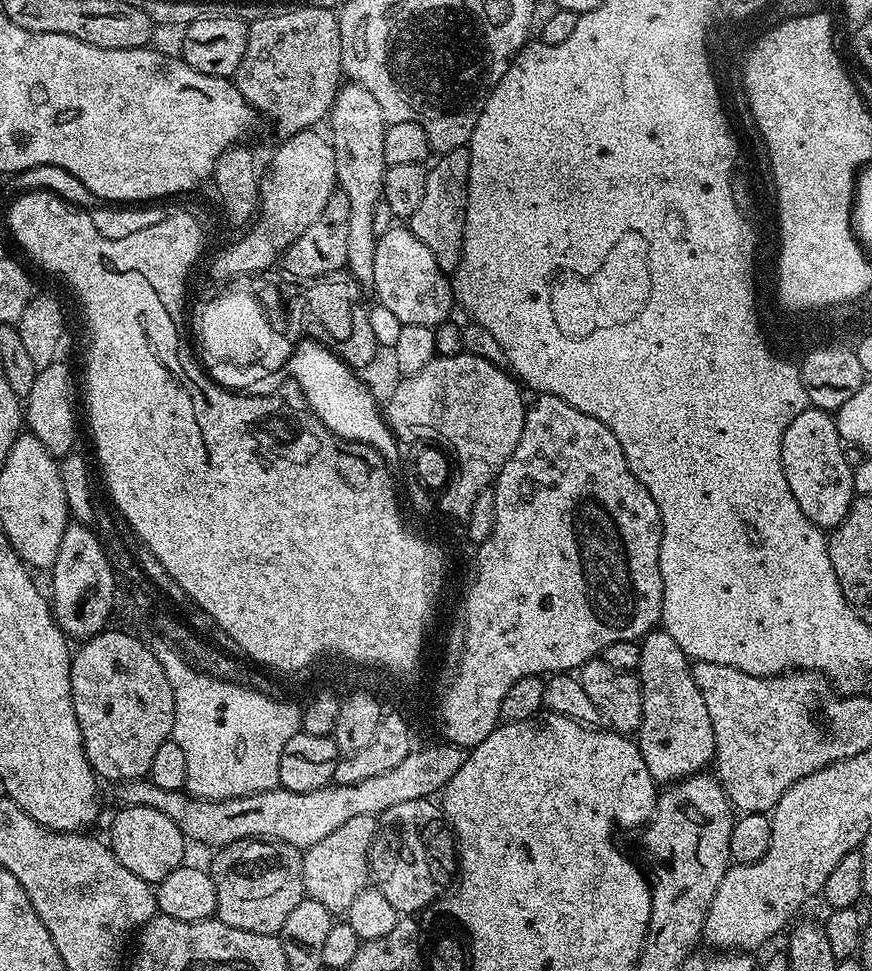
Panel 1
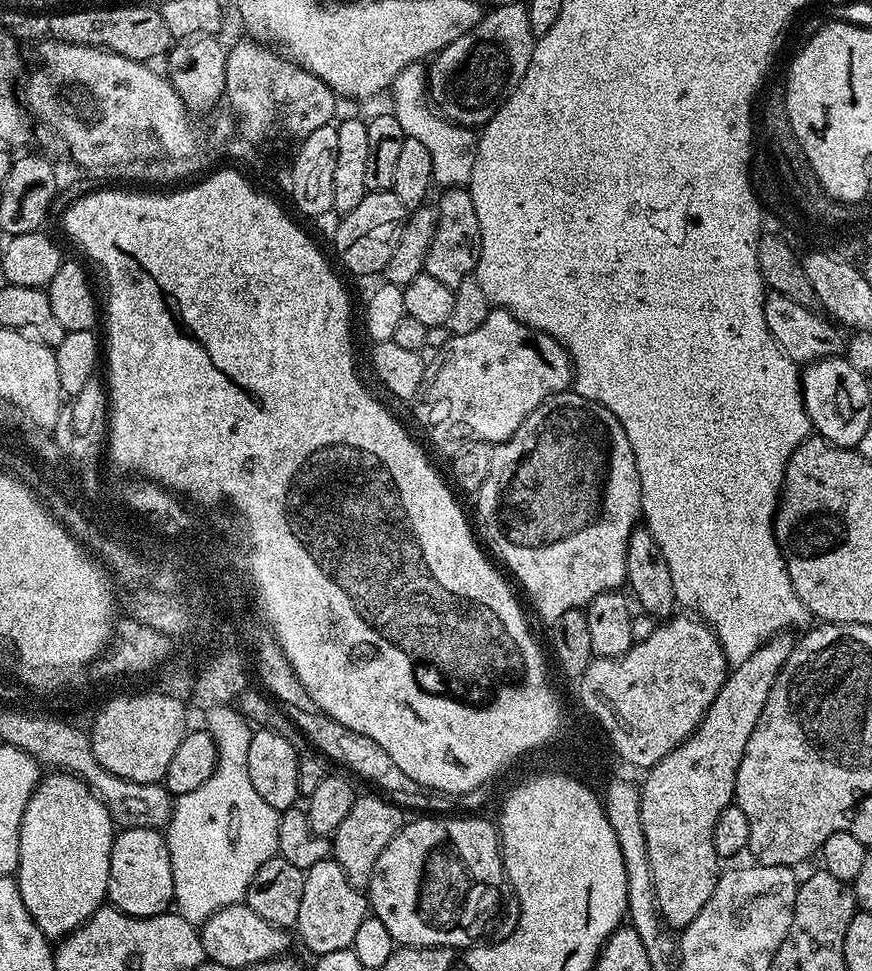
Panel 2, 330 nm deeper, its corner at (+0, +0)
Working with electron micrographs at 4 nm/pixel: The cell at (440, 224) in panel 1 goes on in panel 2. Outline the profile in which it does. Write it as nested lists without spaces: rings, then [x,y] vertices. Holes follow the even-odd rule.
[[[448,186],[440,196],[440,201],[434,204],[436,210],[436,229],[434,238],[430,242],[430,250],[426,250],[426,262],[424,272],[430,278],[442,282],[452,289],[457,288],[462,278],[473,275],[478,266],[478,258],[482,250],[482,229],[478,227],[478,213],[474,211],[474,198],[468,193],[467,187]]]

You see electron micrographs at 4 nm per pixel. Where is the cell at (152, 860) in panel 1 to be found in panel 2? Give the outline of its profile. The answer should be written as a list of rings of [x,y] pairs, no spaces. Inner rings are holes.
[[[120,828],[112,837],[107,903],[120,912],[141,917],[169,911],[175,899],[174,870],[170,866],[170,850],[165,833],[159,828]]]

